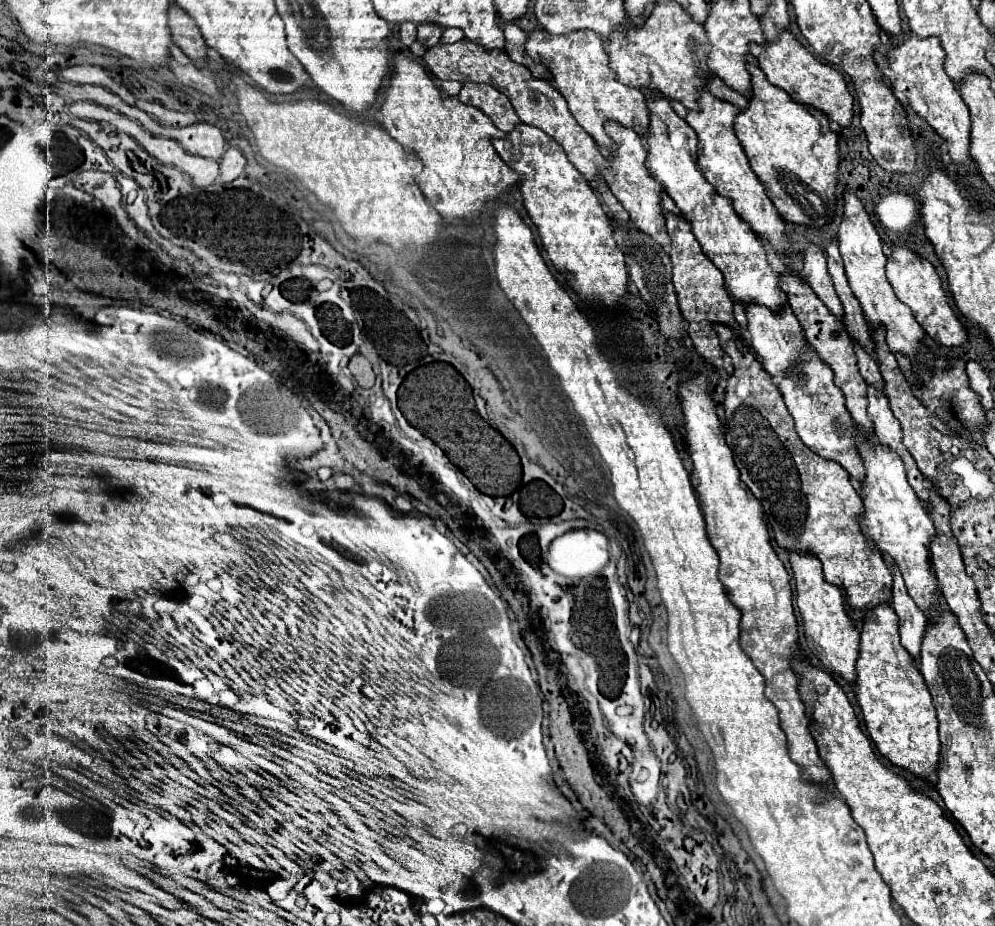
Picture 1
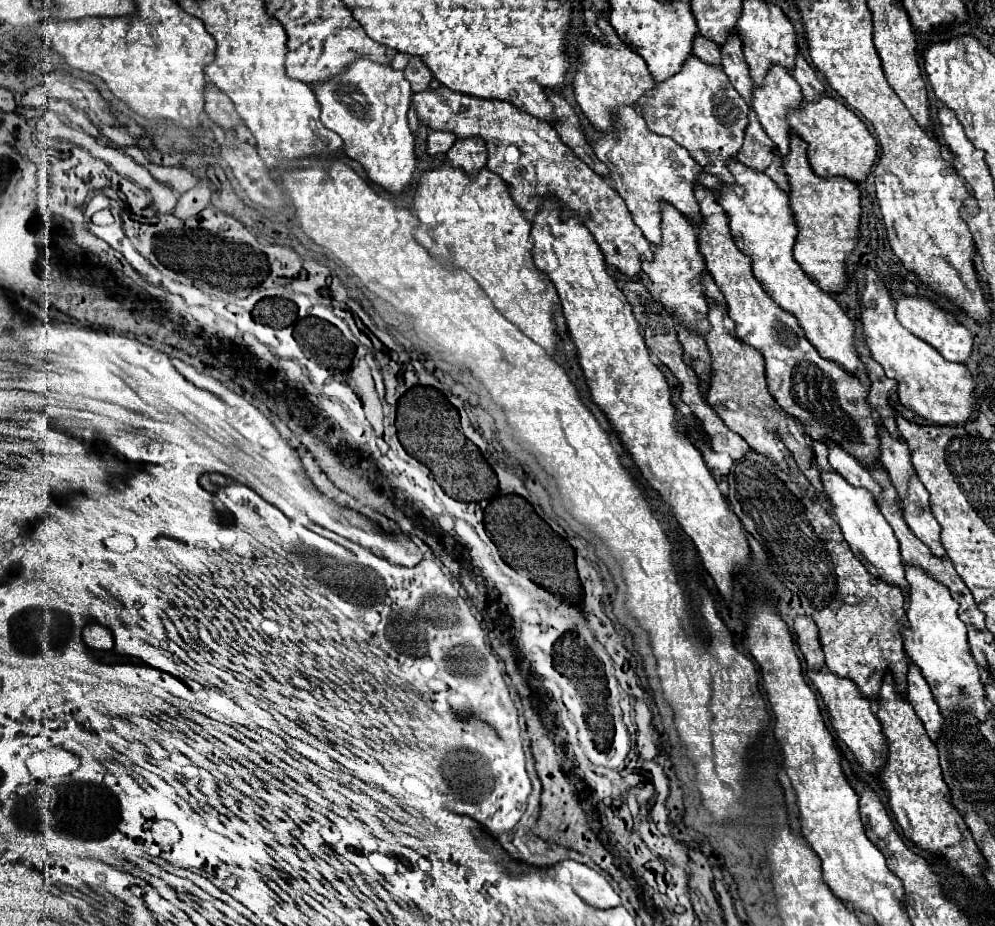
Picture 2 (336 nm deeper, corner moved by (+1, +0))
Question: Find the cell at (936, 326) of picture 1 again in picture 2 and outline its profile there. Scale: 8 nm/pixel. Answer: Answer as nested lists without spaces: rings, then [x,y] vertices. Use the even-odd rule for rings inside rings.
[[[903,296],[903,298],[895,300],[895,308],[897,308],[897,320],[911,334],[919,336],[927,344],[931,344],[935,350],[939,350],[945,360],[965,362],[969,358],[971,348],[973,348],[971,332],[951,312],[945,312],[941,306],[937,306],[937,302],[933,302],[931,298],[925,298],[925,296]]]

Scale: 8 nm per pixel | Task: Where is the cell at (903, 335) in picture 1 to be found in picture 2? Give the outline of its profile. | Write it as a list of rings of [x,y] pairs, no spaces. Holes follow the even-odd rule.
[[[857,264],[857,274],[863,278],[861,294],[861,322],[865,342],[871,356],[883,366],[885,374],[899,384],[899,400],[905,408],[913,410],[917,416],[931,420],[935,424],[961,424],[977,414],[973,388],[975,382],[965,364],[947,362],[931,344],[915,338],[907,328],[903,328],[895,318],[895,304],[877,272],[865,264]]]

